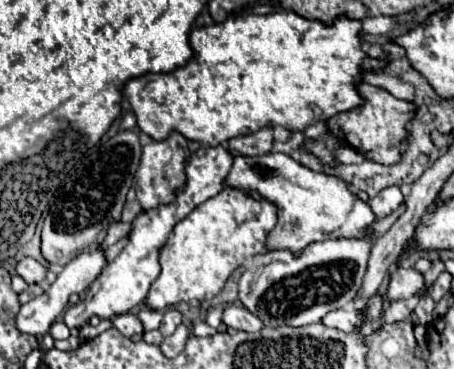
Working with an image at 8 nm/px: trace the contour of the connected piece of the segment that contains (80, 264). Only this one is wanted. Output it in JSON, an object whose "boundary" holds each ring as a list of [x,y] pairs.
{"boundary":[[[96,248],[92,252],[82,252],[80,256],[76,256],[72,262],[68,262],[64,266],[64,270],[58,274],[54,284],[44,294],[32,298],[28,304],[22,304],[22,308],[16,316],[16,328],[20,332],[26,332],[26,334],[44,336],[50,330],[52,322],[58,318],[58,314],[62,314],[62,310],[68,306],[70,294],[84,294],[86,288],[100,276],[100,272],[104,268],[106,268],[106,258],[104,258],[104,252],[100,248]]]}

